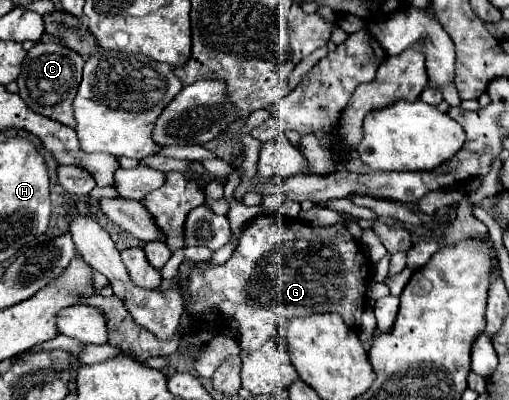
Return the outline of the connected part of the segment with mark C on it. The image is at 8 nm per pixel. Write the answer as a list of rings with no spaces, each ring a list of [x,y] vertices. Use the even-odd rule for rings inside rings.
[[[54,41],[38,43],[36,47],[32,47],[28,51],[28,55],[22,63],[22,75],[16,81],[20,87],[20,97],[36,113],[46,115],[62,125],[76,127],[72,101],[74,101],[78,85],[82,81],[82,67],[84,67],[84,59],[76,51],[72,51],[60,43],[54,43]]]

